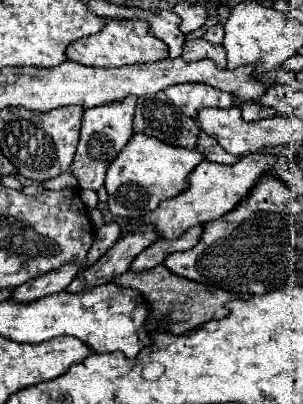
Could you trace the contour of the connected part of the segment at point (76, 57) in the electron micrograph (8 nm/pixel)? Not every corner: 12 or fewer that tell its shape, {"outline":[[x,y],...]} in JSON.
{"outline":[[108,20],[68,60],[120,68],[168,58],[146,20]]}

